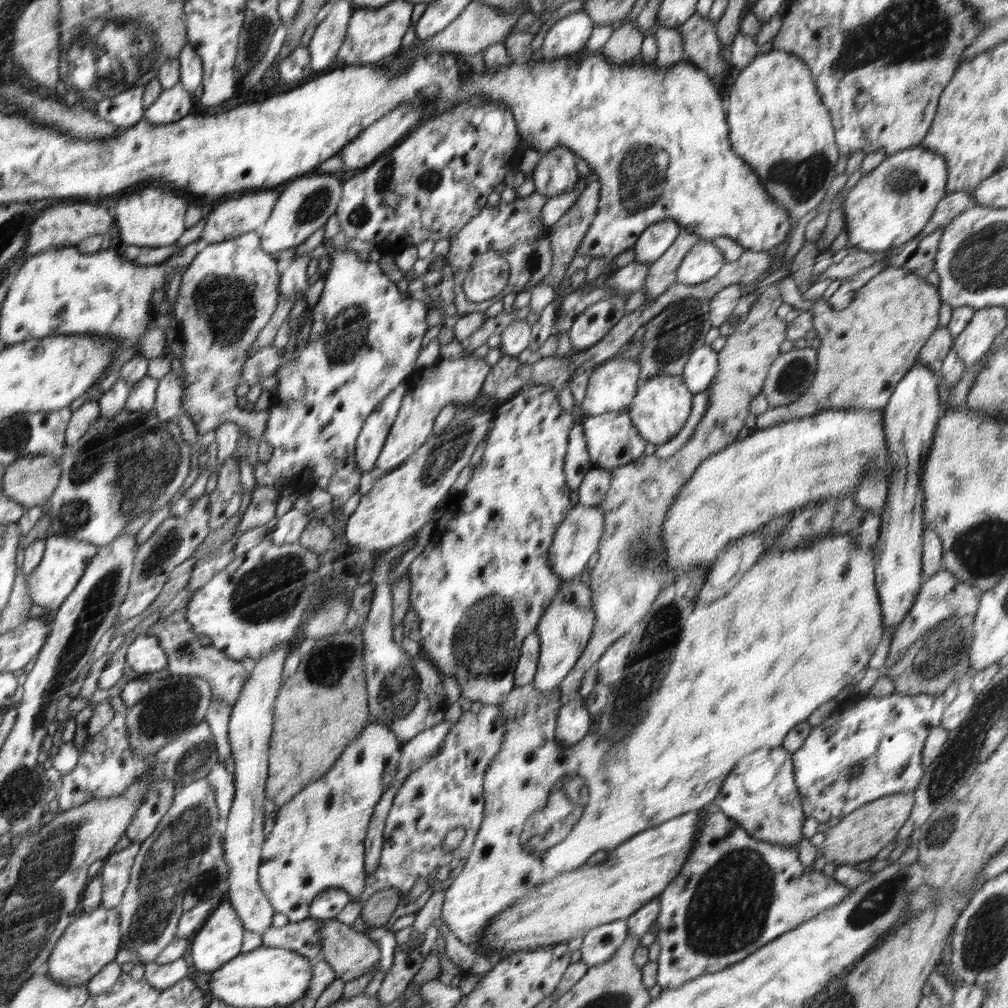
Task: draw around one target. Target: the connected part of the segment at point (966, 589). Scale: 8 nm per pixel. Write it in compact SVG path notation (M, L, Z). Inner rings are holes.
M942 569L922 583L918 596L892 636L886 665L893 665L904 656L907 648L926 634L934 625L953 616L972 616L978 610L983 590L959 581L950 571Z

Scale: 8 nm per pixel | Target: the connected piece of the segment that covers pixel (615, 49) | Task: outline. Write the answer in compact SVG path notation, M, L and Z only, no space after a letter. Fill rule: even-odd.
M626 19L612 36L608 36L601 48L602 54L615 65L629 65L642 59L640 55L642 41L646 33L637 29L635 21Z

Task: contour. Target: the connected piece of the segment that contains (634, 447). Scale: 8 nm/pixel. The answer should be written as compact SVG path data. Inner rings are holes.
M627 410L608 411L598 416L586 416L583 421L584 438L594 467L612 470L630 464L644 455L646 441L632 424Z

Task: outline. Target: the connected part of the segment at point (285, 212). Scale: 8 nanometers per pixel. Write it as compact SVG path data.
M309 174L307 177L297 178L289 184L282 193L268 217L268 220L260 227L264 252L278 254L288 248L298 247L312 236L320 226L326 224L326 220L336 212L336 204L342 199L343 179L336 176L316 176Z

